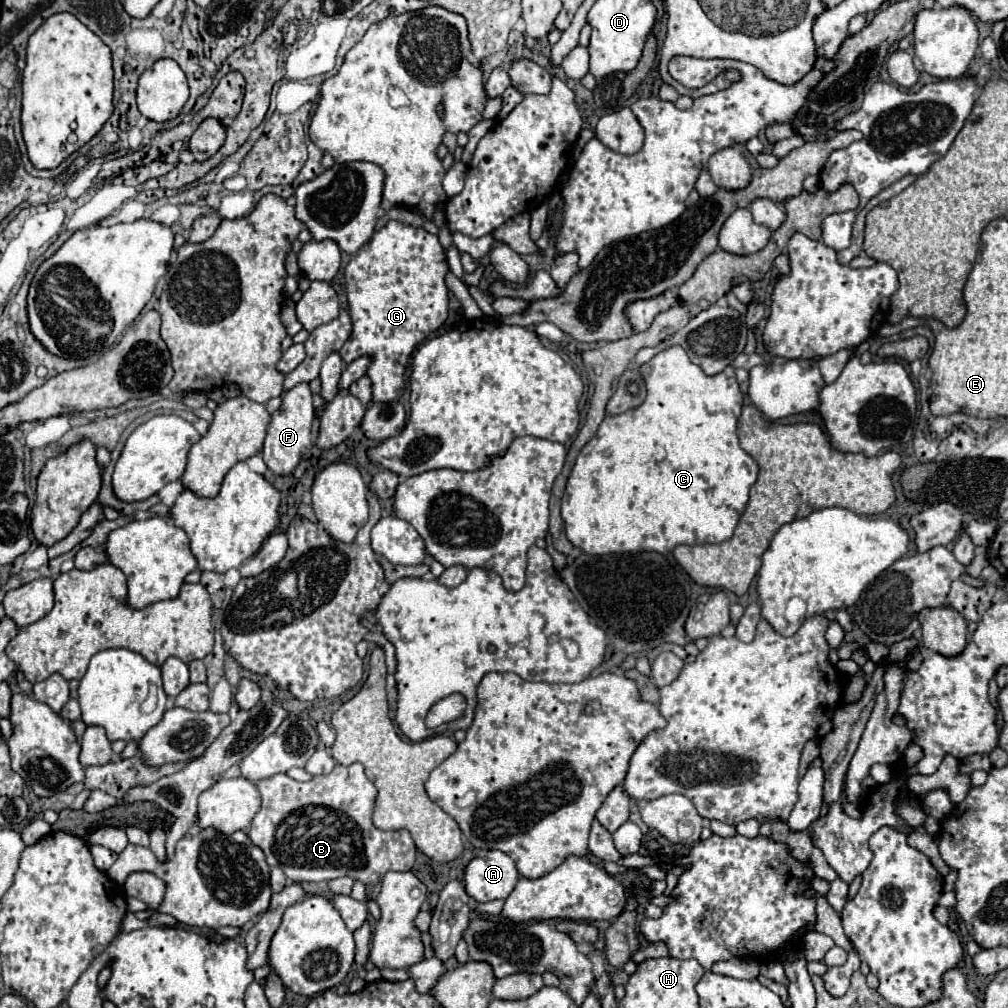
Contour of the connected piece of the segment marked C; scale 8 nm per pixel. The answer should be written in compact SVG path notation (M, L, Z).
M677 345L667 347L663 351L659 351L649 363L639 367L645 383L647 383L647 397L645 401L635 407L629 409L621 415L607 415L603 419L603 423L599 425L597 435L581 449L575 467L567 479L567 489L565 495L561 499L561 517L565 523L565 533L567 539L571 541L573 547L589 553L589 555L607 555L607 553L637 553L637 551L655 551L655 553L671 553L677 545L703 545L703 543L723 543L727 539L731 539L733 529L739 521L739 517L745 511L745 505L749 501L749 491L753 487L753 483L757 481L757 463L751 455L747 455L741 447L739 447L739 439L737 439L737 421L741 417L741 407L743 407L743 395L739 389L739 383L735 379L735 371L733 367L727 367L725 371L709 377L701 371L701 367L697 367L695 363L689 361L689 357L685 355L685 351Z

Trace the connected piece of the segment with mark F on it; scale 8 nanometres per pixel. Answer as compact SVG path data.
M299 383L293 389L287 389L283 395L281 407L273 413L271 423L267 427L267 437L263 443L263 459L267 467L277 473L277 475L289 475L301 457L309 451L311 447L311 421L313 421L313 403L311 403L311 391L307 383Z

